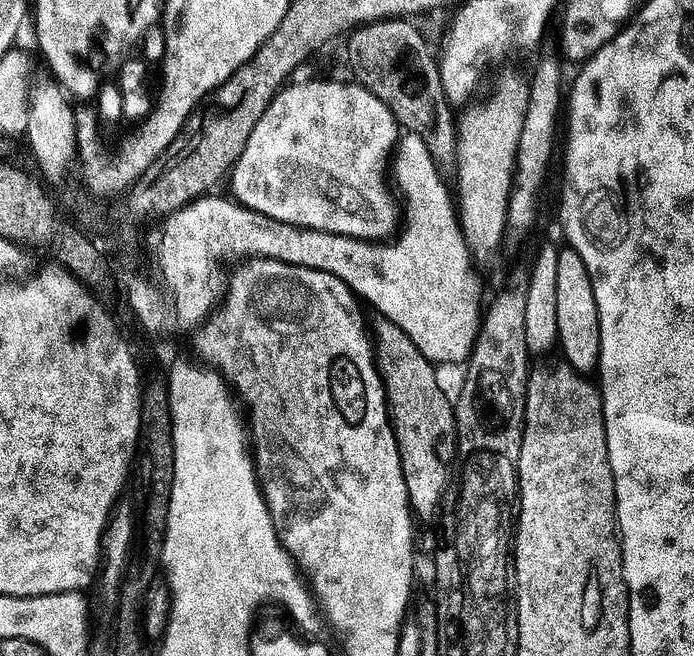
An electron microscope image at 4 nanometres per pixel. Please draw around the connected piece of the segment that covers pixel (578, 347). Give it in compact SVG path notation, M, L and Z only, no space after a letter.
M567 246L560 248L558 258L558 334L559 351L564 351L563 359L573 370L592 374L599 369L600 319L590 270L586 270L586 262L582 262L579 254Z

